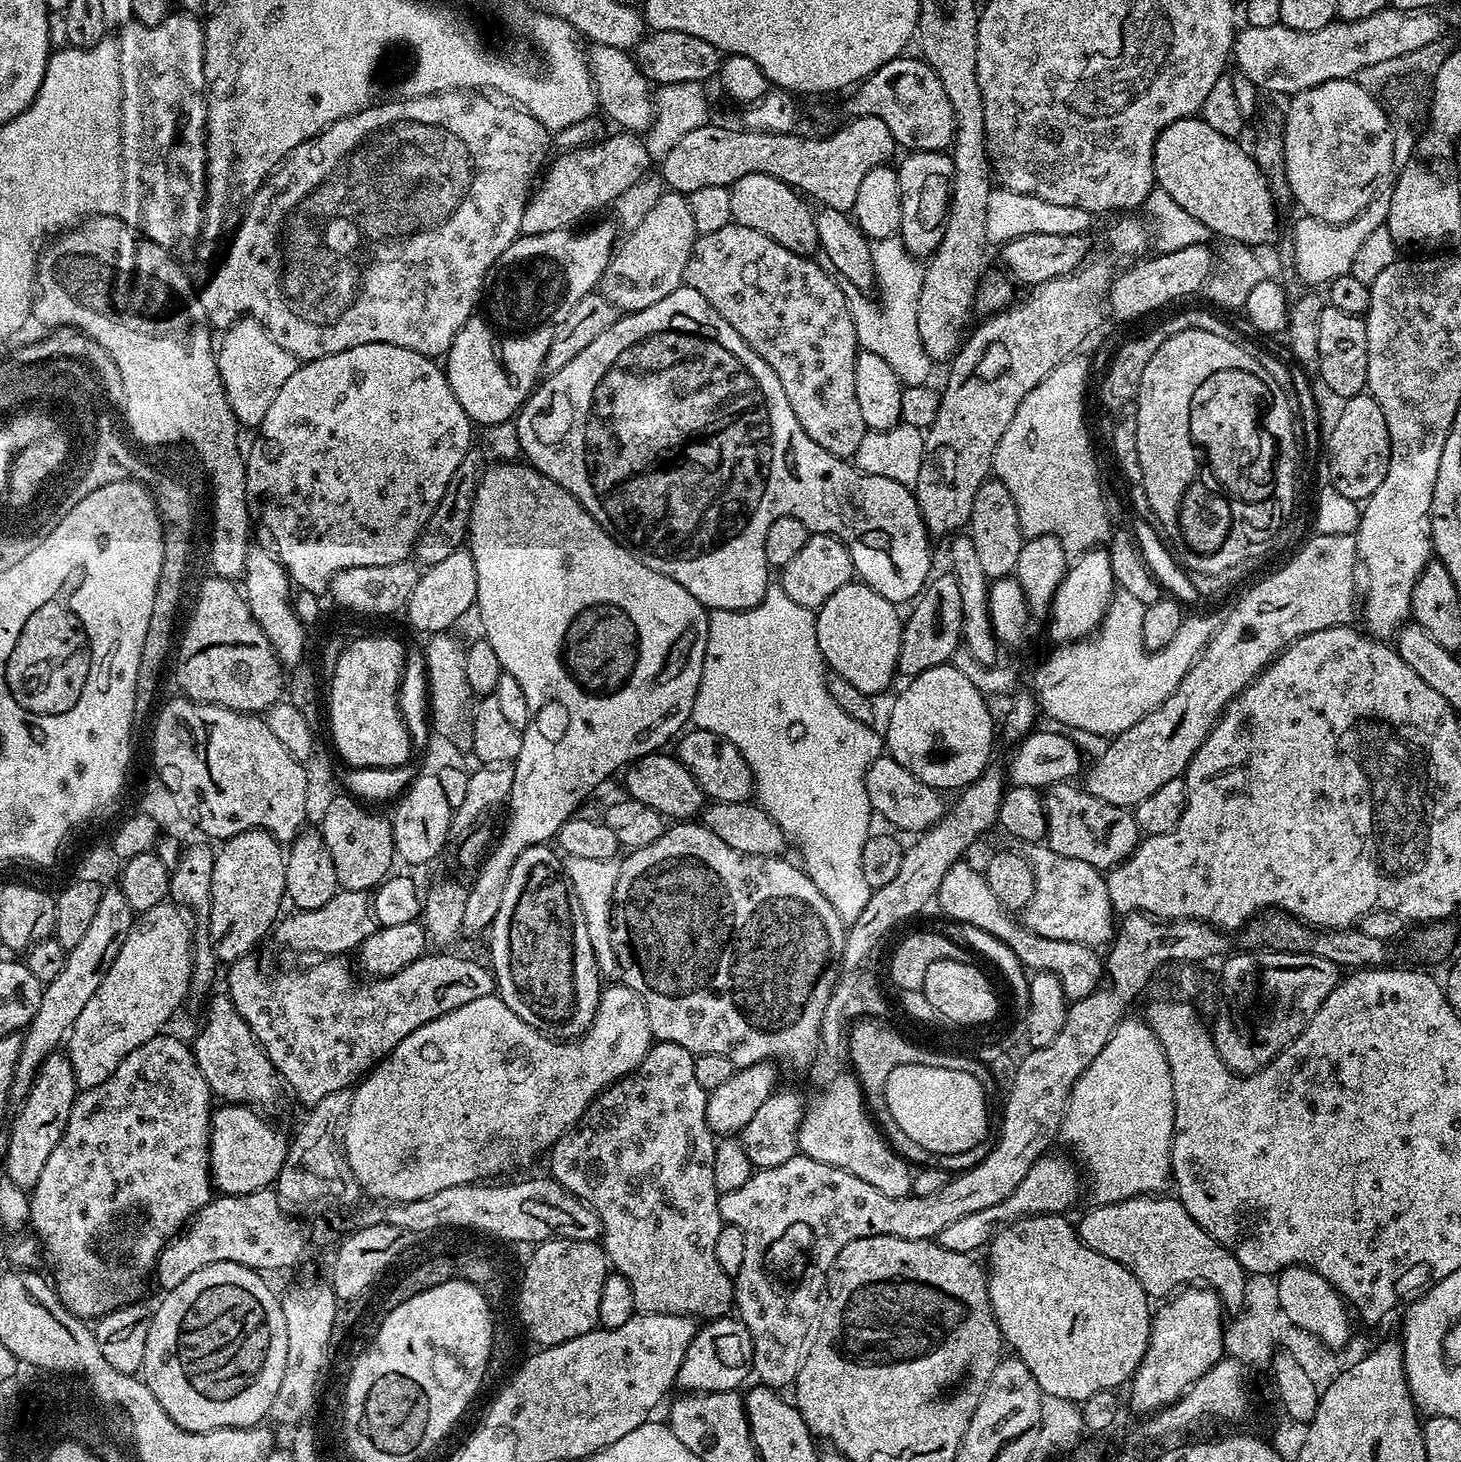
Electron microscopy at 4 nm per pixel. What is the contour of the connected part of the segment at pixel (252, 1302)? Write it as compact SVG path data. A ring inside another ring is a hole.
M214 1262L210 1266L202 1266L202 1270L194 1270L176 1288L167 1289L163 1293L160 1305L154 1308L148 1322L146 1338L146 1354L142 1379L144 1385L158 1400L158 1406L170 1416L173 1422L187 1432L205 1432L215 1428L251 1428L259 1425L263 1416L267 1417L274 1406L274 1394L278 1394L278 1386L282 1382L282 1373L286 1371L286 1318L282 1314L280 1296L272 1293L272 1288L263 1280L261 1273L255 1268L247 1268L238 1262Z

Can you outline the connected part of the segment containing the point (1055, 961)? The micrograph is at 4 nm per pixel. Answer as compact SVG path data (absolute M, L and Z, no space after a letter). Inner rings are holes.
M967 862L950 866L950 870L946 870L946 878L942 878L938 893L939 904L941 910L948 915L949 921L978 926L978 930L986 930L986 934L1002 941L1019 958L1025 969L1054 974L1058 982L1062 982L1064 996L1069 1002L1086 998L1095 988L1100 987L1104 976L1104 960L1099 951L1077 941L1054 941L1052 938L1044 938L1030 930L1023 922L1001 908L998 898L994 898L979 867L971 868Z

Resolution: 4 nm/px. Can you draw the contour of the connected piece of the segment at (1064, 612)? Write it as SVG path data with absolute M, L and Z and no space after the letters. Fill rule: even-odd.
M1097 546L1091 552L1083 553L1080 560L1069 567L1064 581L1058 586L1052 599L1052 636L1056 642L1082 640L1100 627L1102 618L1108 613L1108 604L1114 595L1114 581L1110 570L1110 558L1103 547Z

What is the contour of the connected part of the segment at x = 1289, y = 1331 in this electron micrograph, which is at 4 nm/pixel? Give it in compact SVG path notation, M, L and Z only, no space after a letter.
M1251 1275L1249 1277L1244 1305L1227 1325L1223 1346L1227 1357L1239 1360L1243 1364L1269 1363L1276 1351L1286 1349L1295 1357L1304 1374L1319 1390L1330 1386L1330 1382L1334 1382L1342 1367L1333 1349L1327 1348L1316 1335L1309 1335L1300 1327L1294 1326L1294 1322L1287 1317L1286 1310L1282 1309L1279 1301L1276 1276Z

